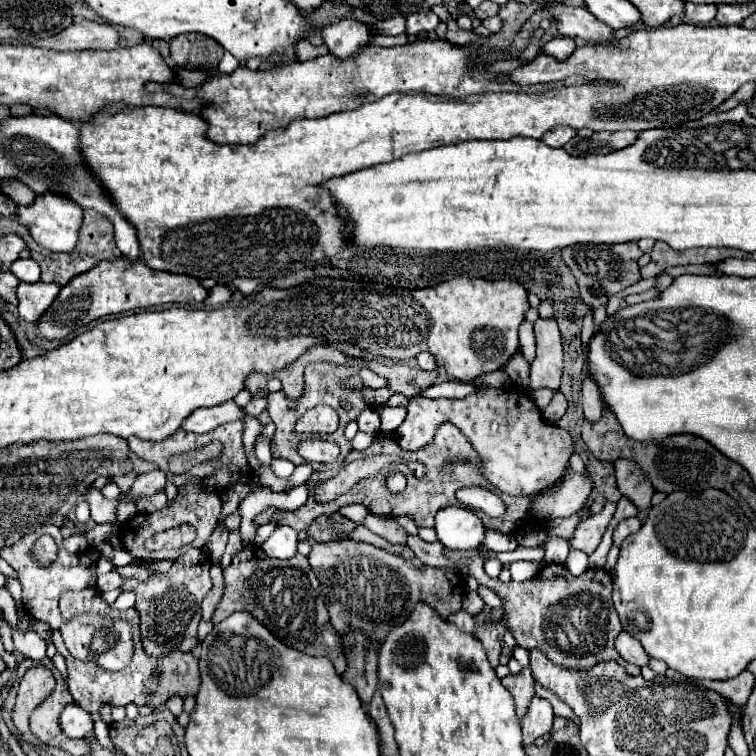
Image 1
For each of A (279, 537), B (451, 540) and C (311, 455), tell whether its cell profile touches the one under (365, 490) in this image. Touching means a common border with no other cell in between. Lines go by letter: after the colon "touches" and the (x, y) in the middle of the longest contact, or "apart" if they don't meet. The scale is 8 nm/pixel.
A: touches (288, 525)
B: touches (441, 508)
C: apart

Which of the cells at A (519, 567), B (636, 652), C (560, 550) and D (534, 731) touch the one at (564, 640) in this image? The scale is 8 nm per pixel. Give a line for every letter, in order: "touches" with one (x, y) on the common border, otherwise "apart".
A: touches (526, 579)
B: touches (632, 663)
C: touches (556, 563)
D: apart

